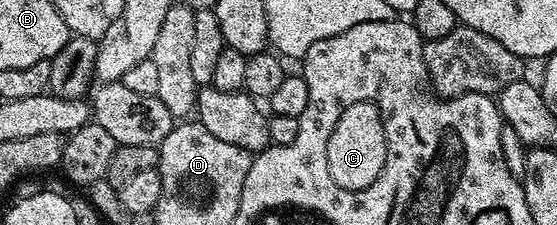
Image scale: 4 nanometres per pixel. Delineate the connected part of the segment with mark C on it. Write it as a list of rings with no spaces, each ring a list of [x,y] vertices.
[[[359,102],[350,104],[338,116],[338,124],[334,124],[334,132],[330,132],[330,144],[326,148],[326,164],[335,175],[335,181],[346,187],[368,185],[373,179],[378,179],[378,172],[386,164],[386,132],[384,117],[375,102]]]

